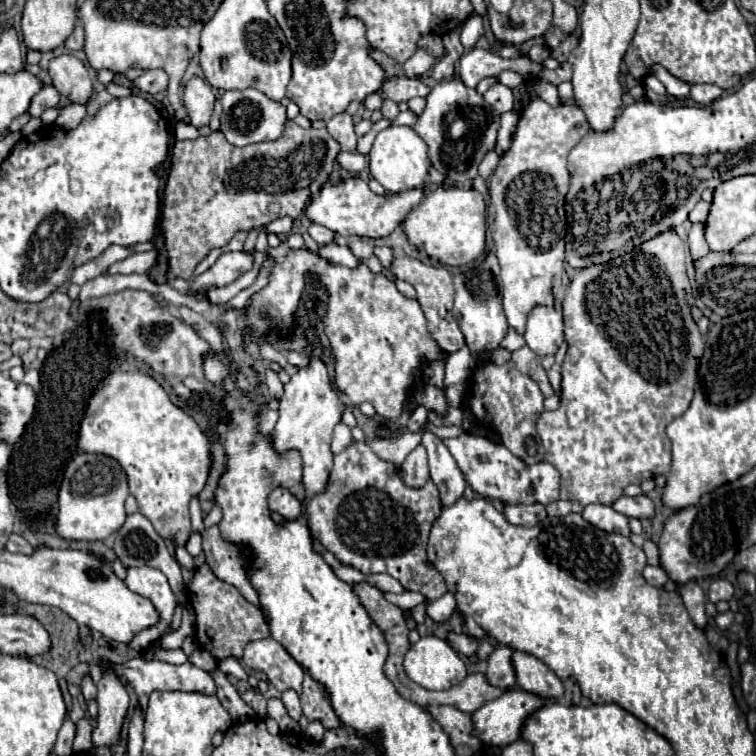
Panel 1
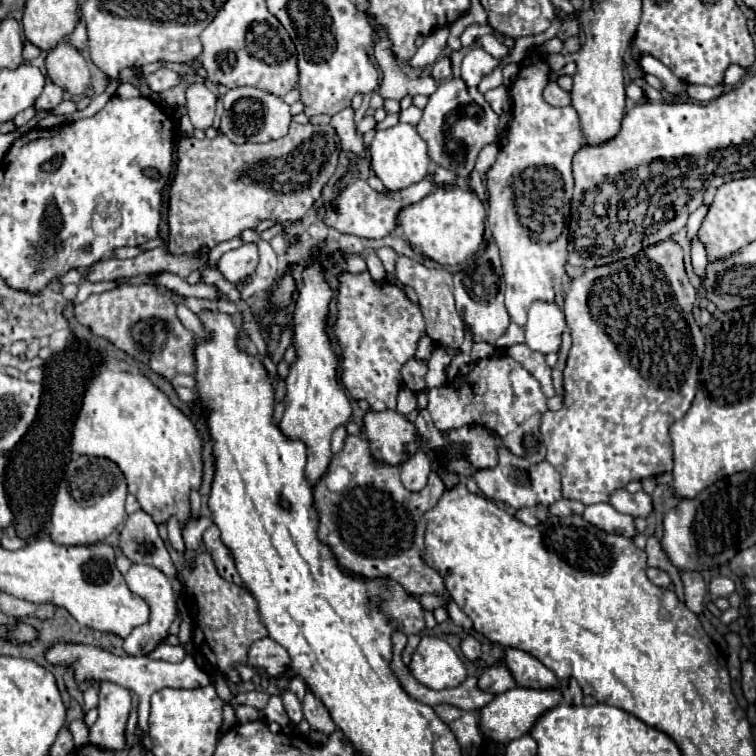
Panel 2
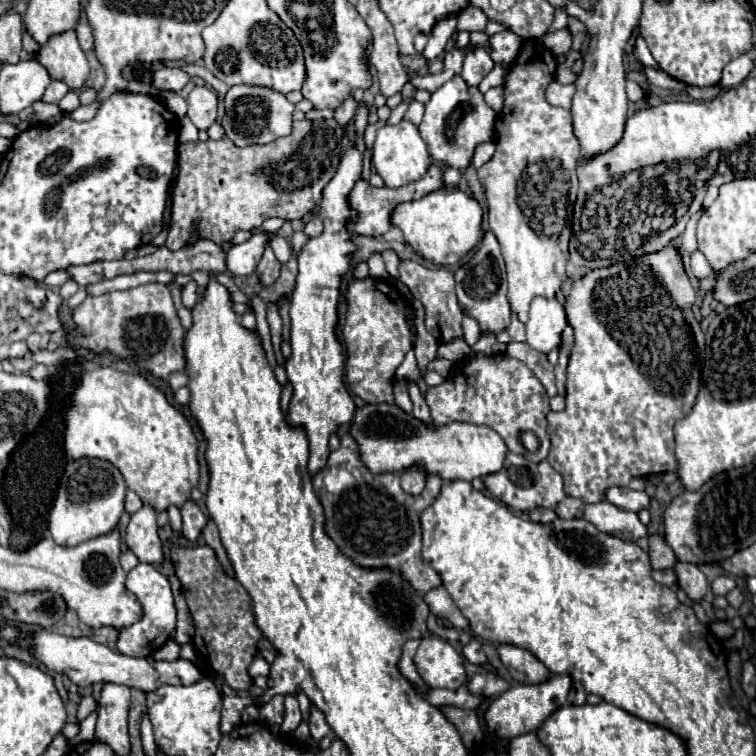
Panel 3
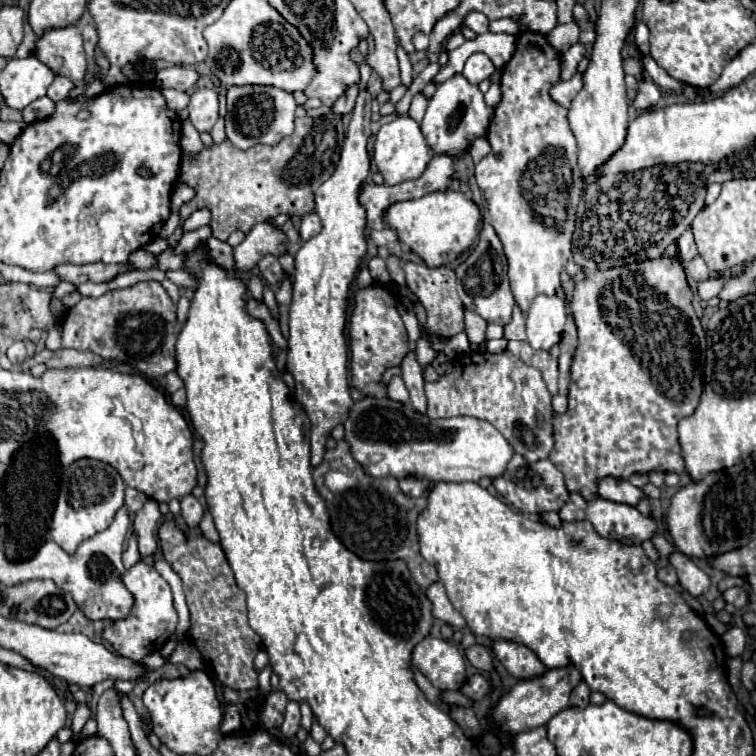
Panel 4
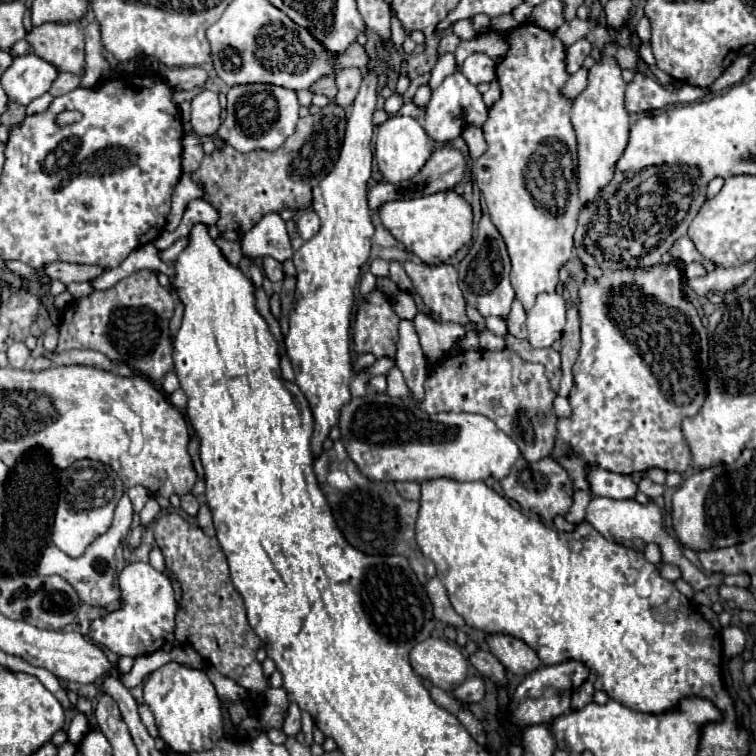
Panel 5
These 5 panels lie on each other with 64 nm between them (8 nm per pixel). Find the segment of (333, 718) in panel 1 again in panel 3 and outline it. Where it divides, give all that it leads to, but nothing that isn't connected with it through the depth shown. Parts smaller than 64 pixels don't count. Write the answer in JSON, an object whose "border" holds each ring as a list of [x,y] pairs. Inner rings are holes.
{"border":[[[310,706],[310,718],[308,718],[308,726],[310,726],[310,734],[314,740],[322,740],[324,736],[330,734],[330,726],[324,718],[324,714],[316,708],[316,706]]]}

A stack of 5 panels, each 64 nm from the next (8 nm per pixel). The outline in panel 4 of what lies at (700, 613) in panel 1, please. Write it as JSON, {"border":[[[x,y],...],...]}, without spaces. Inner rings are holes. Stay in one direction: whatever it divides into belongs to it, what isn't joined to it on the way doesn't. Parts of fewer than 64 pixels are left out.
{"border":[[[674,552],[670,556],[670,564],[676,568],[678,578],[680,578],[680,586],[690,592],[692,596],[702,596],[708,588],[710,588],[710,578],[684,554]]]}

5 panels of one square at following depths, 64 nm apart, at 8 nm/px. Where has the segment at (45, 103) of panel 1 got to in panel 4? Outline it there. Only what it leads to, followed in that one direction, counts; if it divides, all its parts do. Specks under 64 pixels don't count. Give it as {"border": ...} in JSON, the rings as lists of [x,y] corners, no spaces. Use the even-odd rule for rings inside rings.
{"border":[[[56,76],[54,82],[50,84],[46,96],[48,96],[52,102],[60,102],[60,100],[64,100],[64,98],[68,96],[68,92],[70,92],[72,88],[74,88],[74,84],[72,84],[68,78],[64,78],[64,76]]]}

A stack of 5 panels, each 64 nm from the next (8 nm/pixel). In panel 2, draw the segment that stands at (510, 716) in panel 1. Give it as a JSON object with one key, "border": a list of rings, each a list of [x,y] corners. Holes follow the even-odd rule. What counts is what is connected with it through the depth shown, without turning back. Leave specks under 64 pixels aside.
{"border":[[[512,688],[502,694],[498,694],[490,704],[486,704],[480,710],[480,730],[486,738],[508,744],[510,740],[522,738],[524,734],[530,732],[534,722],[550,708],[558,706],[562,702],[562,696],[554,696],[554,690],[530,690],[530,688]]]}

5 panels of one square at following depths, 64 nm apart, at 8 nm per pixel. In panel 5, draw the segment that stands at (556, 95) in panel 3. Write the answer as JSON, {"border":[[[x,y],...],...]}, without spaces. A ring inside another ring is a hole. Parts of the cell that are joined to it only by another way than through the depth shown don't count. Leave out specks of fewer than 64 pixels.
{"border":[[[580,68],[576,74],[572,74],[568,78],[568,82],[564,84],[564,90],[560,90],[560,92],[564,94],[564,98],[572,100],[572,98],[576,98],[586,88],[586,84],[588,84],[588,70]]]}

